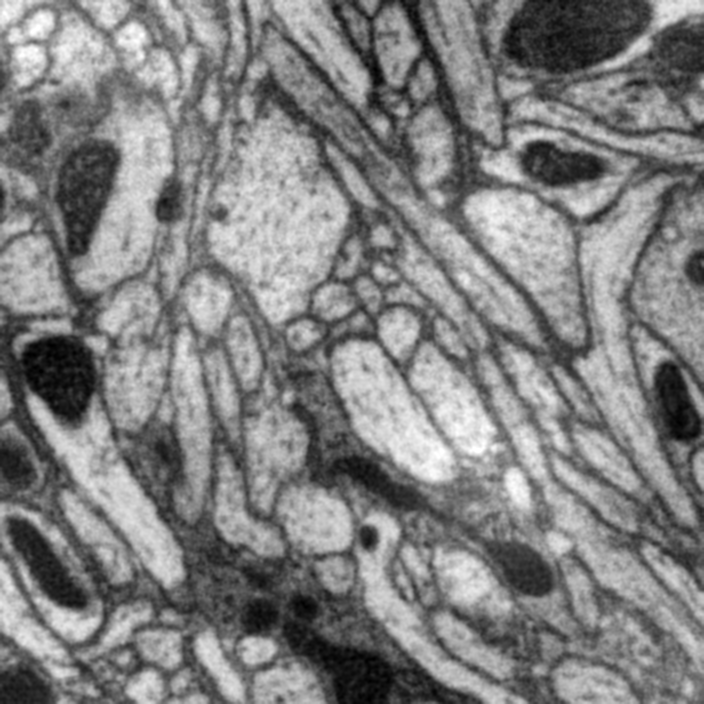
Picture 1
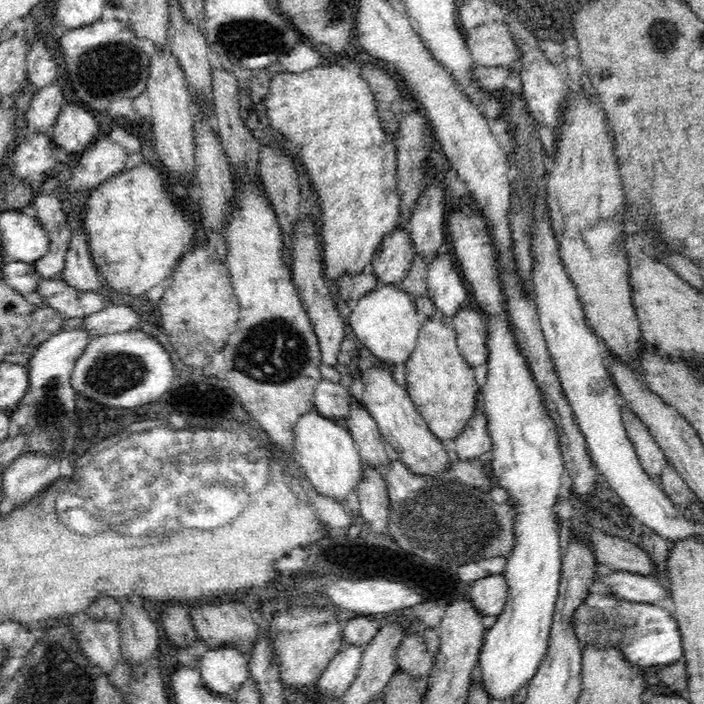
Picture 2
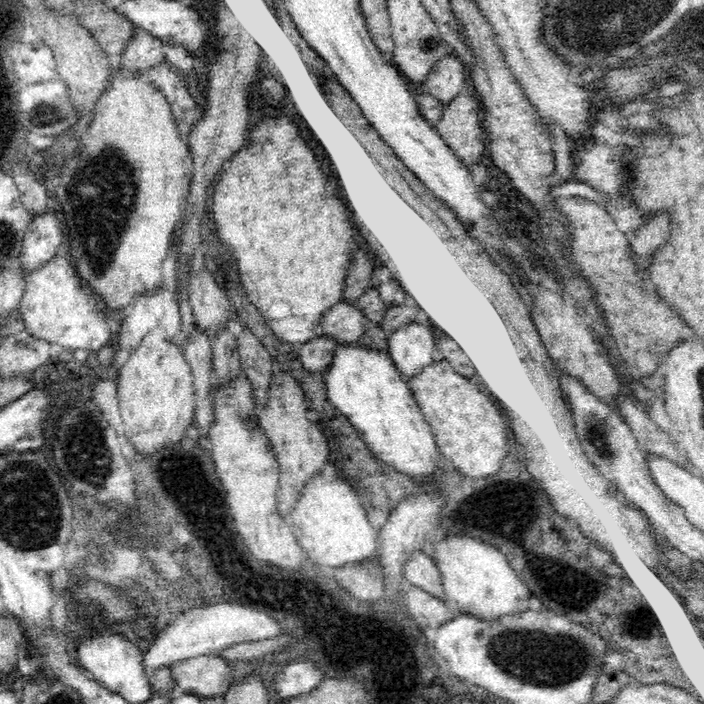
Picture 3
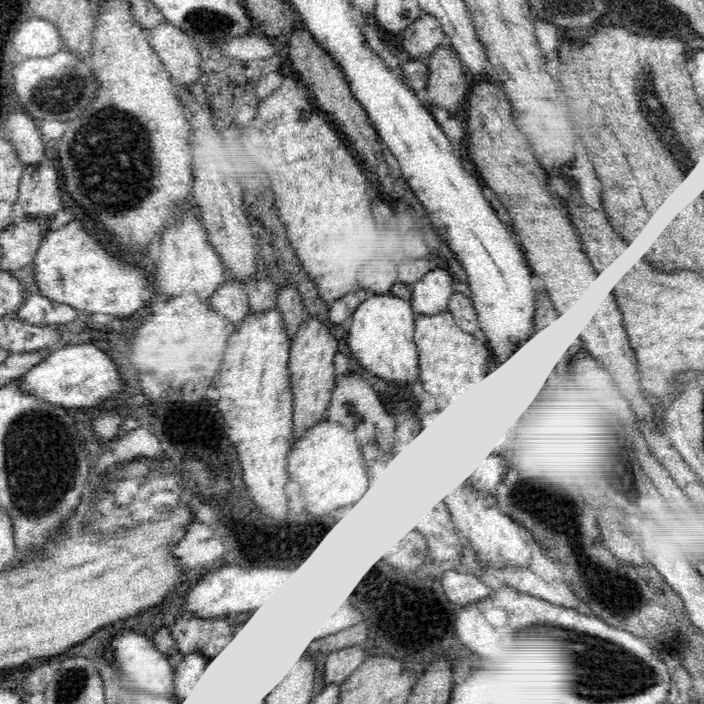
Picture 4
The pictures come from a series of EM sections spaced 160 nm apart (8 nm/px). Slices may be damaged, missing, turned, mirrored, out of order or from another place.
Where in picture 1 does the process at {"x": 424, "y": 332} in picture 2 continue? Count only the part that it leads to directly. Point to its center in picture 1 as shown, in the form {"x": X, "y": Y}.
{"x": 457, "y": 407}

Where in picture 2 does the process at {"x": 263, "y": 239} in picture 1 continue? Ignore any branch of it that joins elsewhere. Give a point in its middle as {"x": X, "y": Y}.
{"x": 329, "y": 116}

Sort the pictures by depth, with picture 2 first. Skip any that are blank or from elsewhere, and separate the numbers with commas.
2, 4, 3, 1

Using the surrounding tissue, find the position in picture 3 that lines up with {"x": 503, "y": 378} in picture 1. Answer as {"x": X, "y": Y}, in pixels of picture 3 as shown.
{"x": 544, "y": 386}

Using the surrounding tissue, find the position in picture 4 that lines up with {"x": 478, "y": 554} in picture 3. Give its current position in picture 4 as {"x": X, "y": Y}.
{"x": 507, "y": 550}

